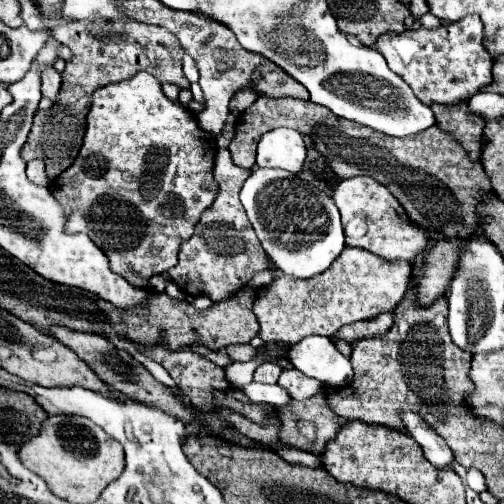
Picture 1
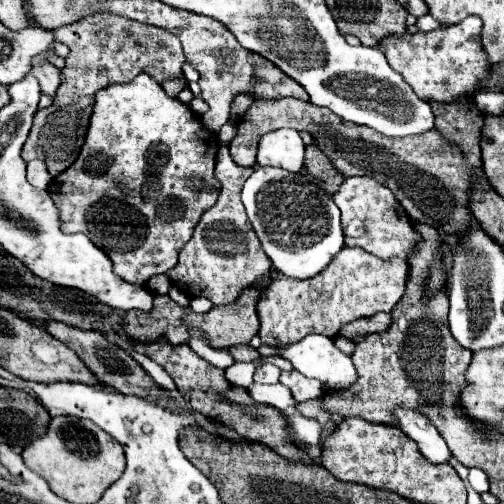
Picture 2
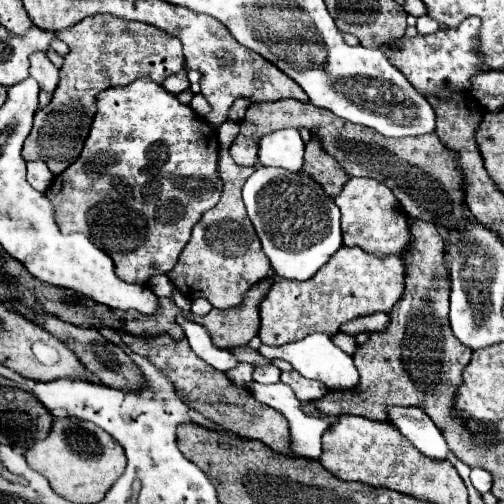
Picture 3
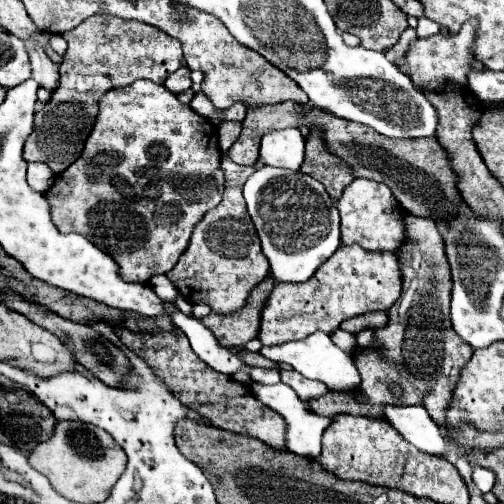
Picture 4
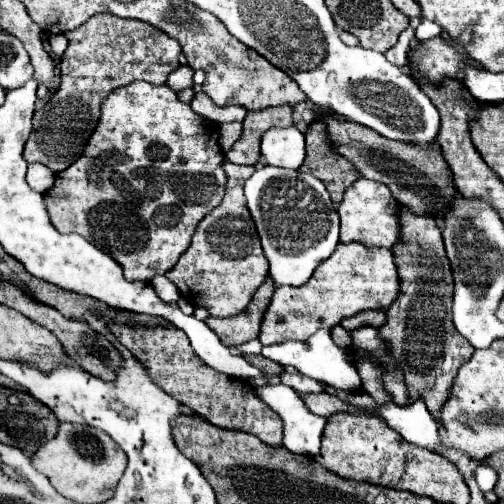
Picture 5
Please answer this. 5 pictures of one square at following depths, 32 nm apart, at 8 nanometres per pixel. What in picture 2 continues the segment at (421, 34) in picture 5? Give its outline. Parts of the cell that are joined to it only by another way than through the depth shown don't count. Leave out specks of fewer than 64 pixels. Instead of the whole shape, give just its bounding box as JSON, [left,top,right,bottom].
[416,14,440,32]

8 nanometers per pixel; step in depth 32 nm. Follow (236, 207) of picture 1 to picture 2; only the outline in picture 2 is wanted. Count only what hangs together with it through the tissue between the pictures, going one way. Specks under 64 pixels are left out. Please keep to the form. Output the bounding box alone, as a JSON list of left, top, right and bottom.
[168,146,272,306]

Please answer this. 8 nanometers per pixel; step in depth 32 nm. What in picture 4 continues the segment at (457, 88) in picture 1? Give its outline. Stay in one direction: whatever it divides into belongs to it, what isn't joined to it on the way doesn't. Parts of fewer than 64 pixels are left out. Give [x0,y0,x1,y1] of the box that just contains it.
[400,20,476,90]

